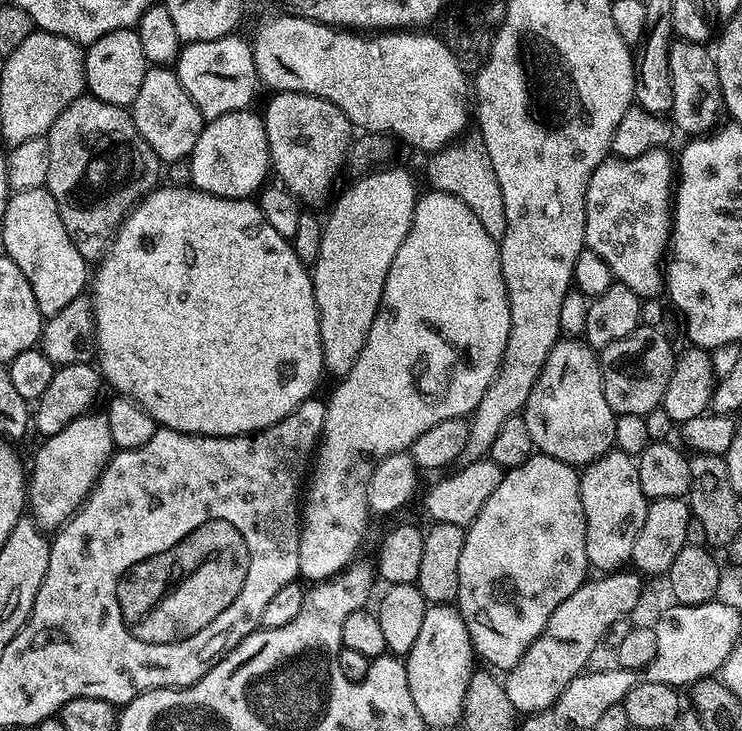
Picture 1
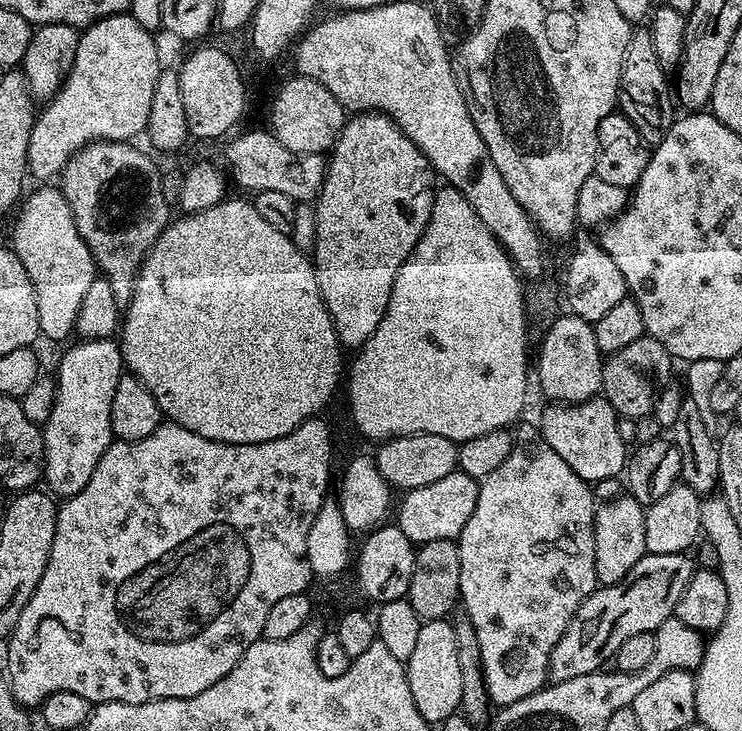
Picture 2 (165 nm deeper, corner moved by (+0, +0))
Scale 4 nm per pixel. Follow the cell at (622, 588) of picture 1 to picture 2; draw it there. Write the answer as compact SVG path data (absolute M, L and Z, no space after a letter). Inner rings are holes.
M684 552L647 553L637 562L634 570L630 570L625 580L597 587L584 599L558 646L554 646L548 663L551 679L569 680L582 674L599 672L607 660L609 663L615 657L618 646L622 646L630 634L655 633L662 622L674 615L693 573L694 560L691 555Z

